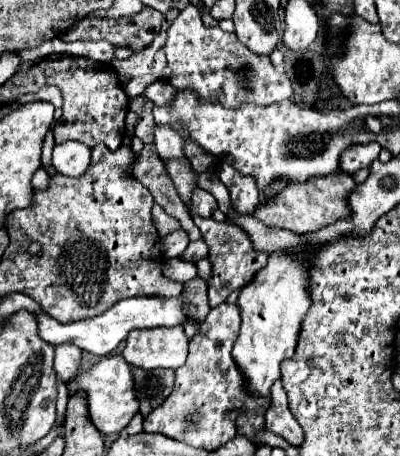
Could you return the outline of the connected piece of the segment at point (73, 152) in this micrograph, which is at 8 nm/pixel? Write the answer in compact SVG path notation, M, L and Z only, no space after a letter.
M67 141L59 143L53 149L53 167L67 175L67 177L79 177L81 173L87 171L91 159L91 149L83 143Z

